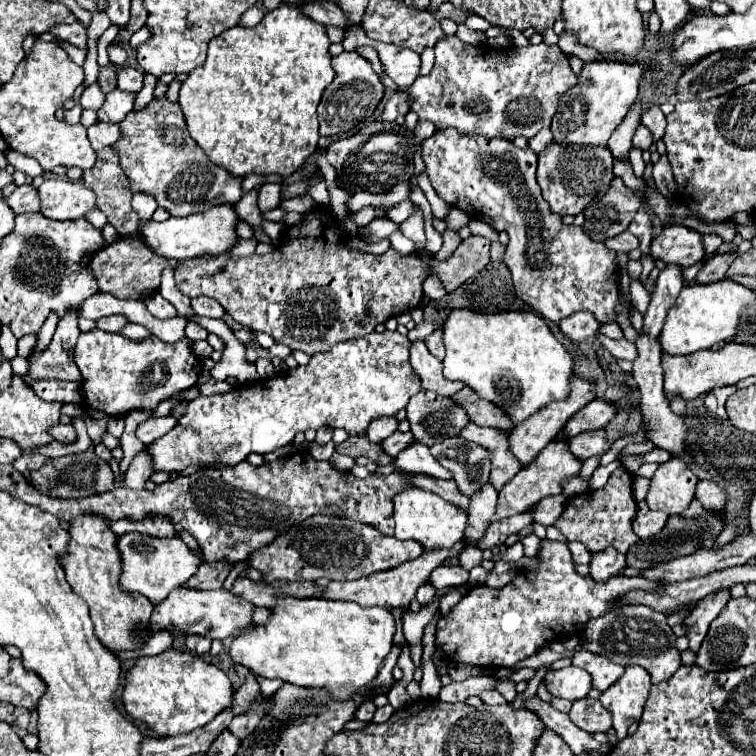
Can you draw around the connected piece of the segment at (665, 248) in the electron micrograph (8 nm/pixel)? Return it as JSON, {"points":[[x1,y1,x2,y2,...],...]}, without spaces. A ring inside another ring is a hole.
{"points":[[670,225,650,243,650,257,654,261,676,263,680,267,690,267,704,257,702,233,686,229,682,225]]}

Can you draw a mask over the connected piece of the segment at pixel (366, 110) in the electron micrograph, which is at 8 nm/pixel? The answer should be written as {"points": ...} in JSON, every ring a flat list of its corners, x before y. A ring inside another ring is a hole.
{"points":[[356,51,352,53,340,53,332,59,332,67,336,71,334,83,328,85,328,89,322,95,322,101,318,105,318,121,320,121,320,135,338,135,348,133,356,125,364,123,384,95,384,85,380,83,378,75,372,71,370,63,360,57]]}

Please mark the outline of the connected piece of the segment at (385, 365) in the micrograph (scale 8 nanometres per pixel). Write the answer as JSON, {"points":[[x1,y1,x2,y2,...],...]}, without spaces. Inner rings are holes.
{"points":[[374,331,362,339,348,339,344,343,338,343,330,351,316,353,306,365,288,369,286,375,256,379,220,395,202,395,188,403,188,411,184,411,184,417,180,417,178,425,172,431,168,431,164,437,156,439,148,447,154,461,154,471,182,471,188,465,232,467,244,461,250,453,266,455,292,443,296,433,304,433,306,429,330,427,344,429,352,437,366,435,370,421,378,417,396,415,400,409,406,407,408,399,422,389,420,377,410,365,408,349,410,341,406,335,400,335,398,331]]}

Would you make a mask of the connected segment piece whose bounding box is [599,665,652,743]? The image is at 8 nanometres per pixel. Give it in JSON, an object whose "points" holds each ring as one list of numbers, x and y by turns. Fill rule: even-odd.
{"points":[[630,665,624,675,600,695,600,702,612,713,617,743,628,735,628,727,642,717,650,687,648,671,638,665]]}

